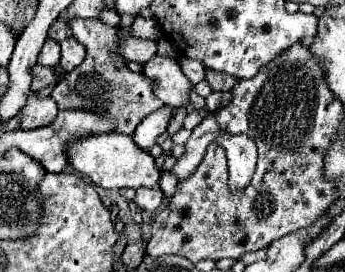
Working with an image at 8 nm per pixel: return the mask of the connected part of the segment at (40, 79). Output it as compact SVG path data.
M34 65L32 69L32 91L40 91L48 85L56 83L56 75L52 69L46 69L42 65Z

